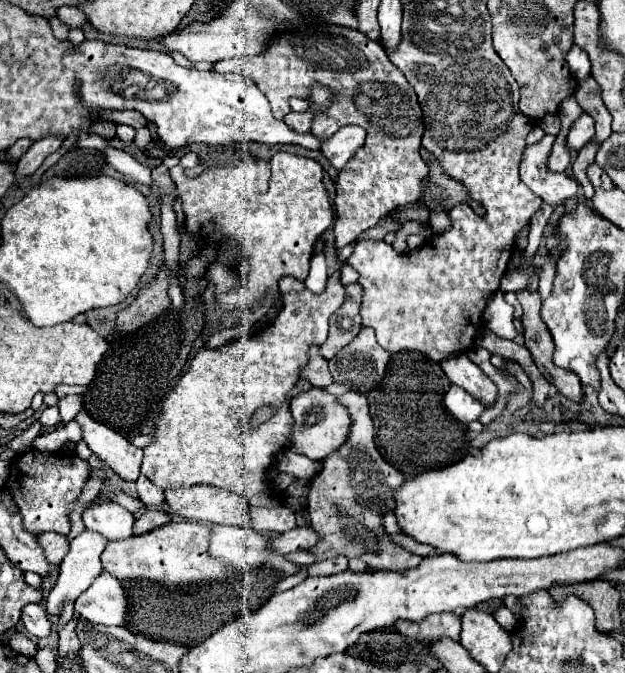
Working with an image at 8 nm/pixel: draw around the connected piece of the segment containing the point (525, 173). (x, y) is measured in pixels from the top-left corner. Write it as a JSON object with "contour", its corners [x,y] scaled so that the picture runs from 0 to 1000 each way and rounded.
{"contour":[[[870,201],[861,212],[842,215],[832,239],[832,266],[861,290],[870,302],[890,308],[906,296],[922,293],[925,272],[906,257],[880,257],[874,248],[880,218],[886,212],[883,201]]]}

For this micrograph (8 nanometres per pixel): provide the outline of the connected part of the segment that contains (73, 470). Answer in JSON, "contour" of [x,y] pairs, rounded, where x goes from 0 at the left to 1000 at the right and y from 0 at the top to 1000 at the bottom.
{"contour":[[[51,667],[16,691],[16,709],[10,715],[10,727],[32,753],[42,789],[54,795],[67,789],[86,789],[106,795],[112,789],[109,756],[118,747],[118,741],[128,736],[141,709],[144,709],[141,685],[131,685],[118,676],[64,673]]]}

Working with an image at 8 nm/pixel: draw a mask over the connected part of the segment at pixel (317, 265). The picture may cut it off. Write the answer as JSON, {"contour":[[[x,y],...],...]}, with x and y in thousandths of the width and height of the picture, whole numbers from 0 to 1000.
{"contour":[[[509,376],[499,382],[499,391],[496,391],[496,406],[486,418],[486,423],[493,429],[502,429],[506,435],[515,435],[518,423],[522,423],[522,415],[525,415],[525,406],[522,406],[522,388],[518,388],[518,376]]]}

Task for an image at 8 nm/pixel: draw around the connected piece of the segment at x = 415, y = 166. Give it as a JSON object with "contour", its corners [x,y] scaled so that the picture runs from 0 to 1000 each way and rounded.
{"contour":[[[483,40],[483,46],[467,49],[451,49],[432,70],[429,79],[403,88],[358,88],[342,94],[342,105],[349,108],[381,108],[394,117],[403,117],[413,132],[426,141],[432,150],[435,168],[442,177],[454,177],[464,165],[461,159],[461,144],[480,144],[493,147],[496,141],[496,126],[518,123],[534,135],[534,150],[525,162],[525,171],[512,171],[502,177],[499,198],[512,207],[530,204],[541,192],[555,186],[571,186],[586,192],[586,210],[582,215],[568,227],[565,235],[554,244],[550,251],[541,257],[538,269],[538,328],[534,328],[534,370],[544,373],[557,361],[570,358],[573,349],[582,340],[598,337],[611,319],[656,305],[669,299],[678,287],[678,269],[685,266],[685,248],[672,233],[672,207],[678,198],[678,180],[675,180],[675,165],[666,147],[666,138],[659,126],[650,120],[643,105],[624,94],[618,85],[614,73],[608,70],[605,61],[589,58],[576,46],[563,46],[554,40]]]}

